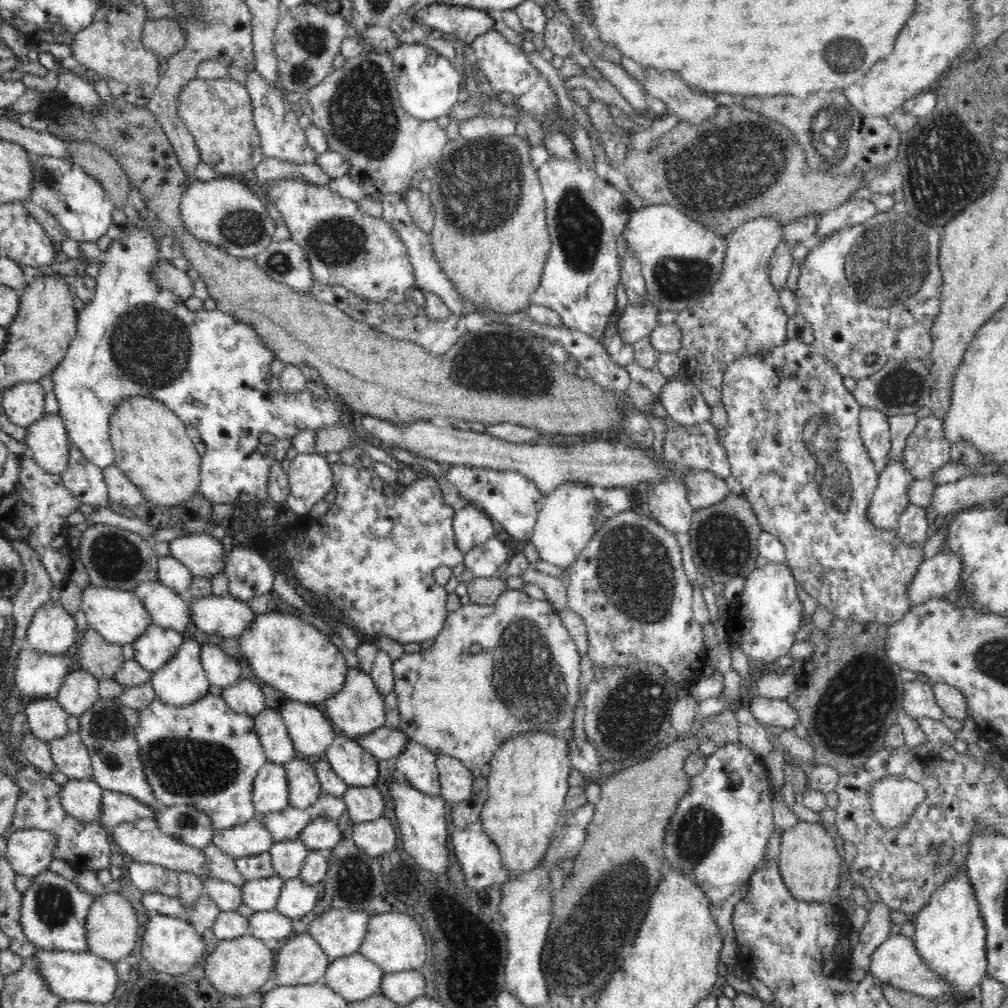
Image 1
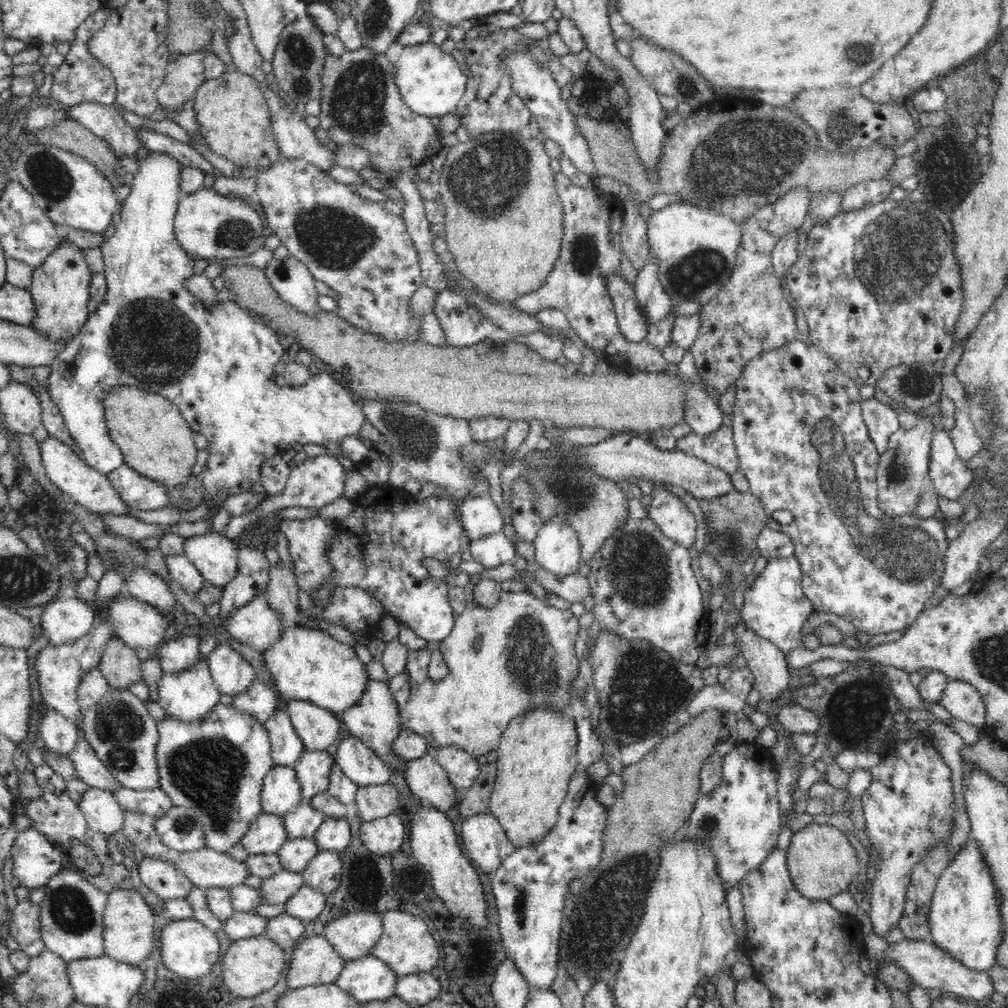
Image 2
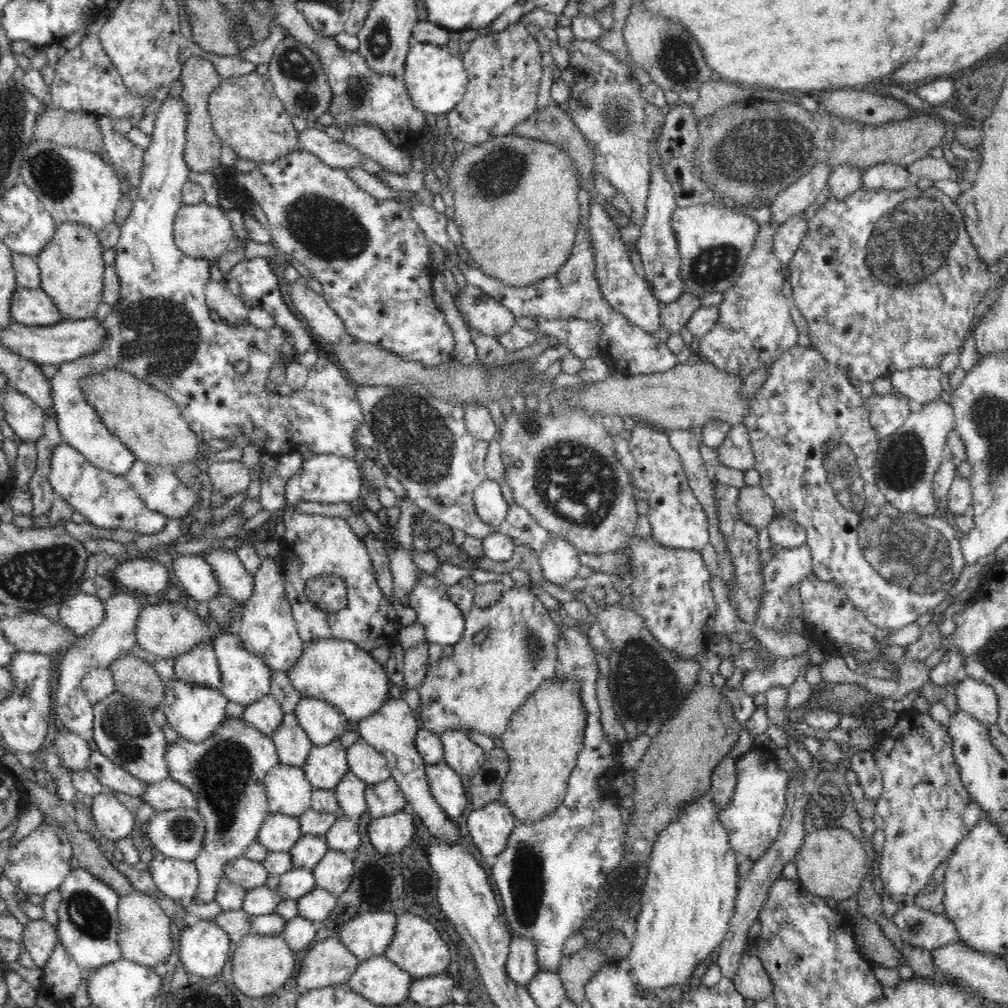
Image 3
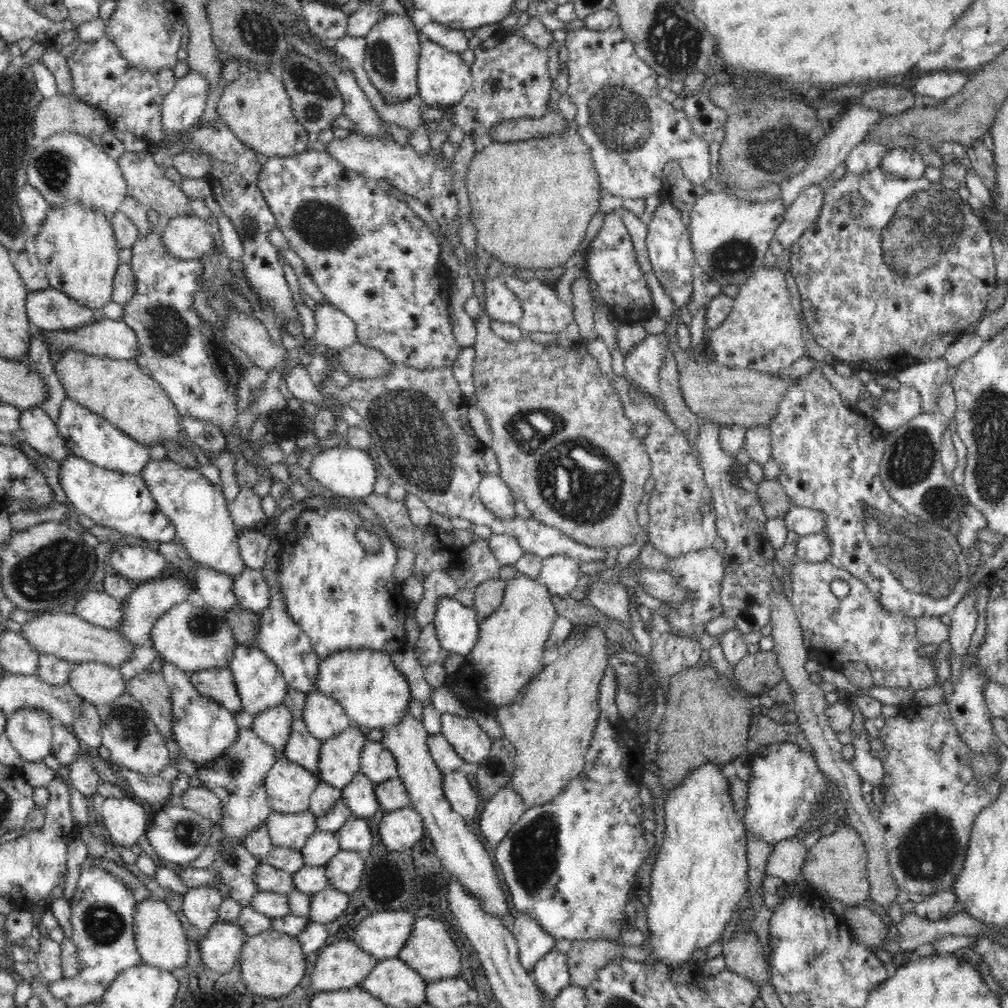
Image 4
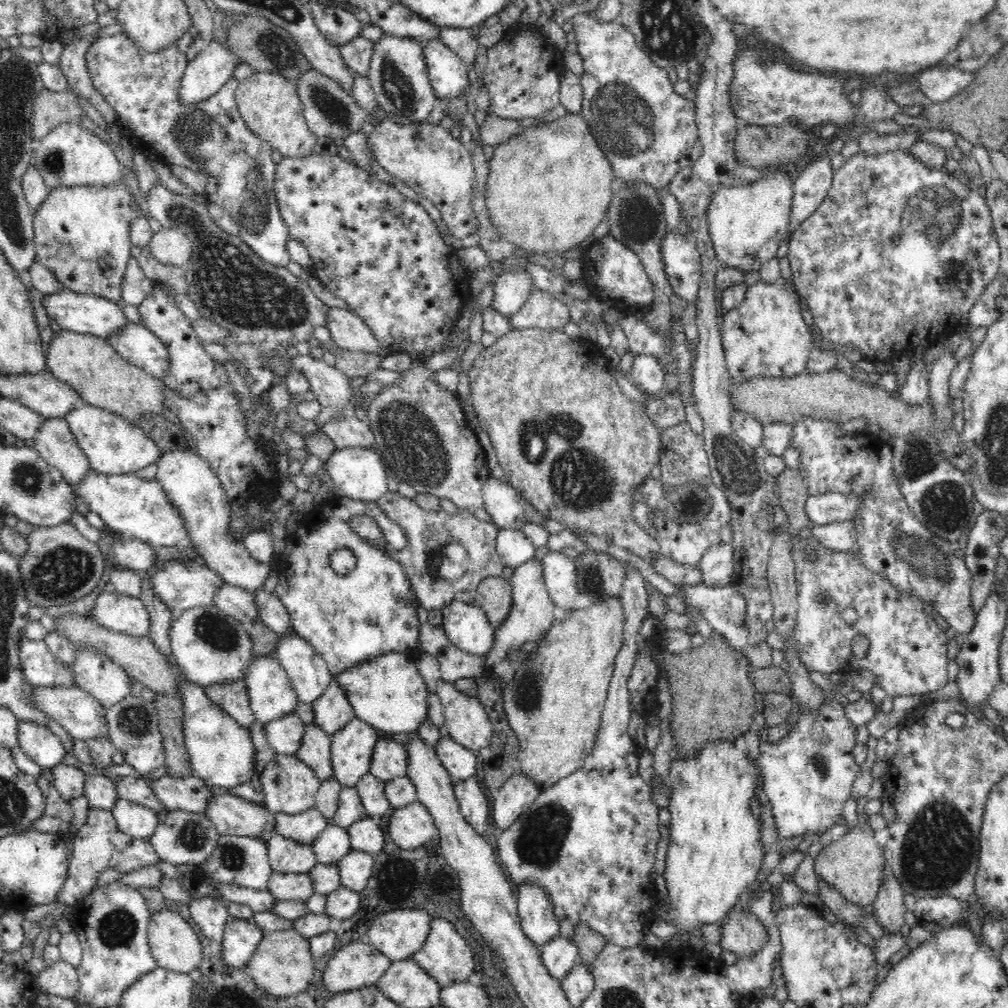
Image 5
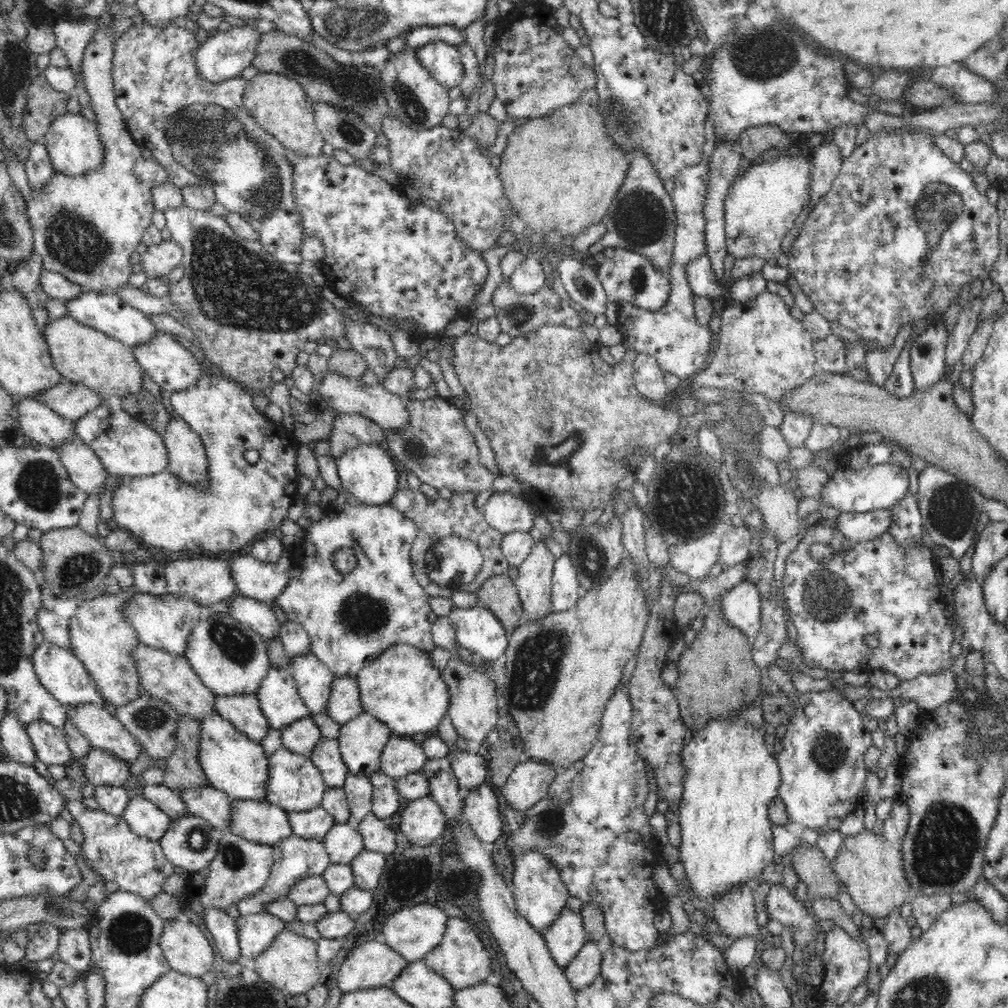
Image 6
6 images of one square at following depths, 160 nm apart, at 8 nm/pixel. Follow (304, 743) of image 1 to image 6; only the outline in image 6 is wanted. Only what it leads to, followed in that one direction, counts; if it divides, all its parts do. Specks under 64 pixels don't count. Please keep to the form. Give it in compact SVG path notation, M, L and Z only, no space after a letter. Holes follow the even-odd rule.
M335 676L326 715L342 726L362 713L360 689L355 677Z

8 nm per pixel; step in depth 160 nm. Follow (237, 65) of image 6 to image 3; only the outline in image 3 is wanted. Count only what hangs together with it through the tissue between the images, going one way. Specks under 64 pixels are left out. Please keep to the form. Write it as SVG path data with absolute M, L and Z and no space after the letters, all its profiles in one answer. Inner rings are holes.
M169 97L164 101L164 104L159 109L157 114L156 124L154 127L154 133L151 135L150 147L144 152L144 159L142 164L142 178L140 178L140 186L138 186L138 196L133 200L133 205L130 214L126 217L124 223L121 226L120 240L115 246L116 259L115 269L117 276L120 281L119 297L117 301L112 305L113 311L107 315L104 320L100 321L103 324L106 338L105 343L101 349L98 349L95 353L88 356L76 358L68 362L63 362L58 365L56 374L51 378L51 393L53 394L53 408L56 414L57 425L59 431L62 433L63 441L76 449L88 462L91 462L94 466L101 468L106 472L110 472L115 475L124 475L132 468L132 465L136 462L136 457L131 450L127 449L127 446L117 437L114 436L108 429L107 426L102 422L102 419L98 416L96 409L84 398L81 389L80 378L87 373L99 374L100 372L106 372L106 370L112 370L112 368L119 368L138 376L143 382L148 382L148 385L152 385L158 389L158 391L164 392L164 395L168 395L176 404L179 406L181 413L185 417L185 421L190 425L192 431L200 441L206 441L213 438L218 440L230 440L234 446L240 446L244 448L248 446L248 442L253 442L261 454L269 453L271 455L286 454L292 451L299 444L308 444L312 452L315 454L335 454L342 458L354 458L354 440L355 432L358 427L363 423L364 415L358 397L356 396L356 388L348 380L343 371L338 369L336 364L328 361L326 357L319 357L316 364L313 365L309 372L309 377L306 386L298 392L292 392L292 394L284 395L279 393L272 393L266 390L266 382L268 382L268 376L270 376L270 369L278 360L278 354L280 354L280 346L284 344L284 341L288 338L286 332L281 329L278 325L274 325L269 330L263 330L256 328L252 323L242 323L241 325L232 325L228 321L221 319L218 321L215 317L214 312L206 305L204 296L204 287L210 280L210 262L205 259L196 259L186 256L175 244L173 236L173 226L178 214L179 208L183 205L182 192L184 184L189 180L188 174L189 169L185 159L185 145L187 142L188 132L188 107L184 105L184 101L181 98L170 99ZM238 360L245 360L249 364L249 369L245 374L236 373L234 371L234 363Z

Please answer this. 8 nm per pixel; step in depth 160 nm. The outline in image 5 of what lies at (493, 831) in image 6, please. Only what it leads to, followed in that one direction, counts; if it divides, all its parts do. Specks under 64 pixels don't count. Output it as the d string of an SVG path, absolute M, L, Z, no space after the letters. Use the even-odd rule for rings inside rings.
M476 776L453 784L453 789L460 805L460 812L466 822L474 827L482 836L490 828L491 816L488 814L488 798L478 785Z

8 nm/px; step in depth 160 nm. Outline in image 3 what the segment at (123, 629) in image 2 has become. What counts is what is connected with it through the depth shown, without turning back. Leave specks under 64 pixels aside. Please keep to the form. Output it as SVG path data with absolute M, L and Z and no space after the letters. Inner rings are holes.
M158 601L152 606L140 610L140 618L136 622L136 640L138 646L152 655L162 658L176 659L180 654L194 650L198 644L207 642L213 646L217 628L201 614L190 612L180 602Z

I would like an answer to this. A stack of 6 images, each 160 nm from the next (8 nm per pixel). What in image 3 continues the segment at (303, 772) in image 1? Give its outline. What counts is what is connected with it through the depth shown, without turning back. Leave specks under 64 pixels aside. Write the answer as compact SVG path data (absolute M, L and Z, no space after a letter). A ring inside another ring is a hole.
M340 737L330 744L313 746L302 769L312 790L334 789L349 770L347 749L340 743Z

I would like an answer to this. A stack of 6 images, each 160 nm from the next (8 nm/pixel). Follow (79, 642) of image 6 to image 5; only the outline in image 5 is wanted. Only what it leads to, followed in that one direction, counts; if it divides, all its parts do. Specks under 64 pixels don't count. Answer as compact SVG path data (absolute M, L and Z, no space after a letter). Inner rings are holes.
M96 649L78 651L72 667L75 686L90 693L107 709L130 694L131 677Z

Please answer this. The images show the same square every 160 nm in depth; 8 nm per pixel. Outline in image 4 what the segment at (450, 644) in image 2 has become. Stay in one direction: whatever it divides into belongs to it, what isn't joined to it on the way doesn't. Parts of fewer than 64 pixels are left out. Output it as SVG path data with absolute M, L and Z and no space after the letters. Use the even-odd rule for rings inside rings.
M522 573L509 579L500 608L480 622L474 650L466 654L463 666L452 674L452 678L455 677L459 683L452 688L456 691L457 699L468 700L468 706L484 704L497 709L514 704L520 690L544 670L545 643L558 617L546 585Z

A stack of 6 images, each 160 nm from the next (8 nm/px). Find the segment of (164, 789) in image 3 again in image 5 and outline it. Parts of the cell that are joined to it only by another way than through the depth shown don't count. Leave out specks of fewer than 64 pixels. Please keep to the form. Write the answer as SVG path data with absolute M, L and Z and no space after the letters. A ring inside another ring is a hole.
M216 791L205 815L217 826L220 835L256 837L275 832L275 814L265 805L238 797L233 791Z

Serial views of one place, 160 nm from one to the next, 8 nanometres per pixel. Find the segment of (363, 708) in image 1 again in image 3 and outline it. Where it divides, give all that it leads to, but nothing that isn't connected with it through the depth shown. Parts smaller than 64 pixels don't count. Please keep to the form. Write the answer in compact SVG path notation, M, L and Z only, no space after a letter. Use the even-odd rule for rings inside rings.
M389 696L385 698L380 710L376 710L375 716L362 721L359 724L358 732L363 741L373 746L388 761L388 768L391 777L398 783L400 790L405 794L408 804L412 810L420 816L430 834L446 843L456 843L462 845L462 835L458 831L458 826L447 817L441 809L440 803L432 796L428 781L425 780L424 767L425 760L416 750L414 742L415 736L420 730L412 708L404 699Z

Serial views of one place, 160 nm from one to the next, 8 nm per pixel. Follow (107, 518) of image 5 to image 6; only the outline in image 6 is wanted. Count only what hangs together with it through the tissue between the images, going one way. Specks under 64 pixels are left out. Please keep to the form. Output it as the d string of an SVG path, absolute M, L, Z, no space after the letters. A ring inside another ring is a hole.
M217 373L206 374L199 379L200 380L198 380L194 386L190 386L188 390L172 392L169 398L175 414L186 422L197 436L201 438L205 446L208 461L208 488L206 488L206 490L194 490L187 482L170 474L167 469L152 476L132 477L132 480L130 480L128 484L122 482L117 486L112 496L112 519L117 522L119 528L130 532L143 546L156 546L156 548L164 548L170 552L178 552L179 550L202 550L204 552L223 552L223 555L225 552L226 556L226 550L228 550L228 552L240 550L240 548L246 546L248 542L254 542L254 540L256 540L260 534L264 534L266 530L276 530L280 528L281 522L287 518L288 508L290 508L290 505L298 497L297 488L300 474L297 471L296 463L298 460L298 448L300 448L301 443L294 436L293 431L288 431L288 429L282 425L282 422L270 421L263 412L260 413L260 411L254 407L252 397L248 390L237 382L227 378L225 375ZM250 448L254 448L254 450L258 450L259 452L259 460L255 464L248 463L244 457L244 452L250 450Z

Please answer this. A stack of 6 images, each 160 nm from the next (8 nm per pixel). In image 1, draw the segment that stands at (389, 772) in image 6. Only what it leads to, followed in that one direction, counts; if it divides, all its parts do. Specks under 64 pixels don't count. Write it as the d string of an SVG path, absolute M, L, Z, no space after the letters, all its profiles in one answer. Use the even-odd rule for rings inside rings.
M339 733L325 752L325 759L348 787L376 784L377 760L354 739Z

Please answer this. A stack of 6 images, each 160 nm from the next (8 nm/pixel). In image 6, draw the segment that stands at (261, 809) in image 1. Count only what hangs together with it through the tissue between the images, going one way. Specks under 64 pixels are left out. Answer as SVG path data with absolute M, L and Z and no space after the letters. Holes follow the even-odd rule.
M283 746L269 756L268 780L265 798L288 813L302 812L320 806L327 786L318 767L309 755L294 753Z

